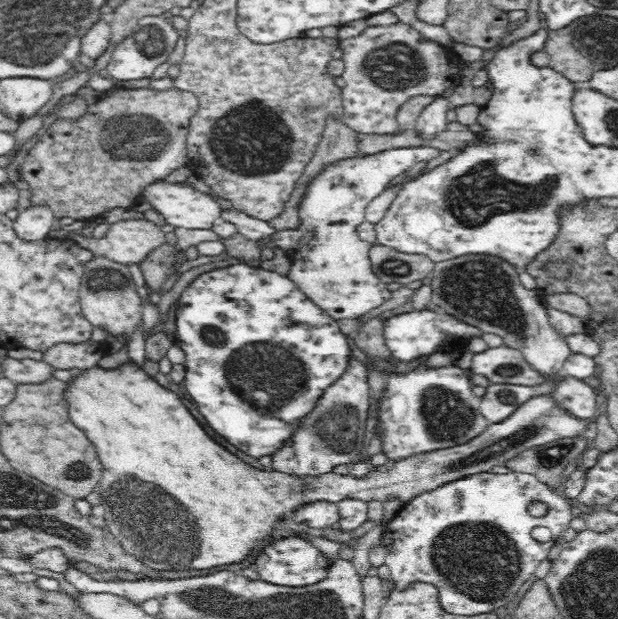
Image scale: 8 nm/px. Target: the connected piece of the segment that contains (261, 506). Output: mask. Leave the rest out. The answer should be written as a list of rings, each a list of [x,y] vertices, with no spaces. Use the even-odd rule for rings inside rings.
[[[132,362],[126,363],[119,371],[97,366],[84,370],[74,380],[74,384],[70,384],[68,402],[72,422],[94,442],[96,452],[104,464],[104,482],[98,486],[102,488],[100,491],[103,495],[99,512],[106,521],[106,528],[124,552],[135,557],[145,567],[176,572],[188,568],[206,570],[242,562],[260,542],[274,534],[276,522],[290,519],[293,512],[305,504],[318,501],[339,503],[346,499],[360,500],[366,504],[372,501],[384,504],[390,500],[406,504],[424,492],[458,480],[460,476],[491,471],[493,467],[505,465],[508,460],[532,447],[580,433],[584,426],[589,431],[591,425],[590,421],[577,420],[557,408],[557,404],[549,400],[549,395],[538,396],[526,401],[505,420],[490,423],[484,432],[464,444],[418,452],[400,459],[388,459],[385,464],[376,467],[369,464],[368,474],[357,478],[350,473],[337,474],[333,471],[322,474],[290,474],[274,469],[260,470],[244,464],[204,434],[200,424],[174,392],[164,390]]]

